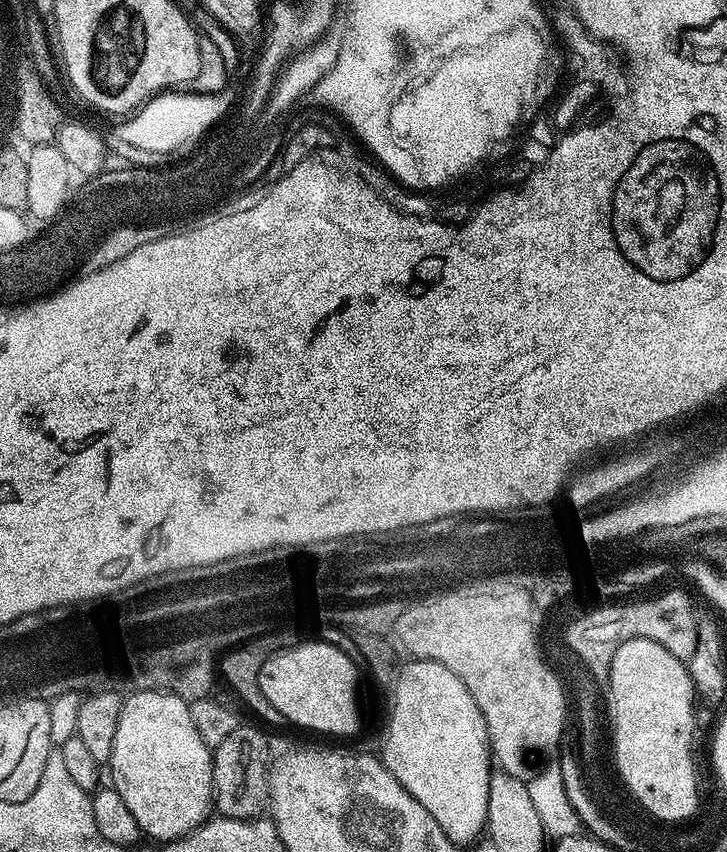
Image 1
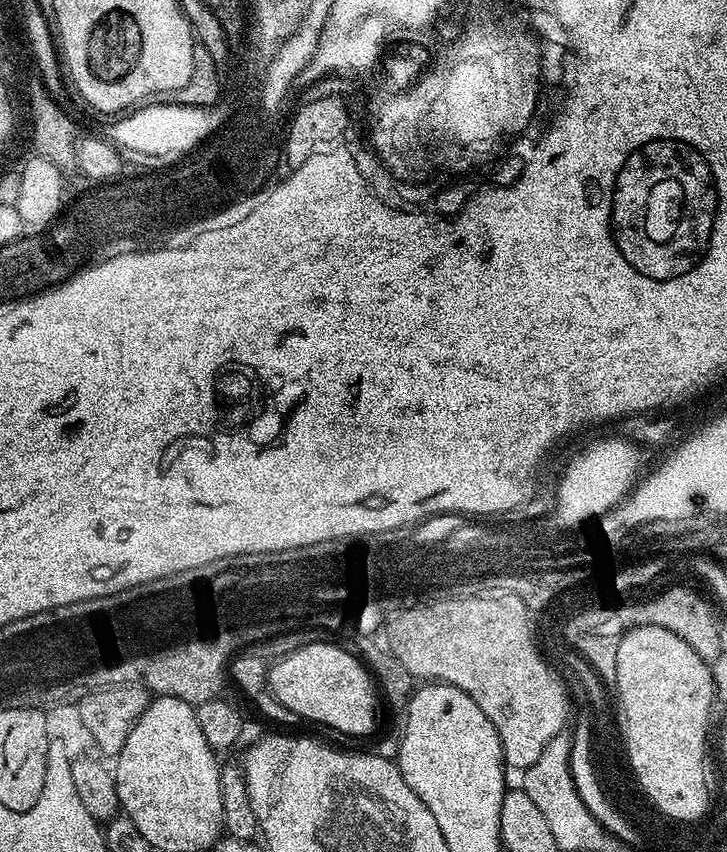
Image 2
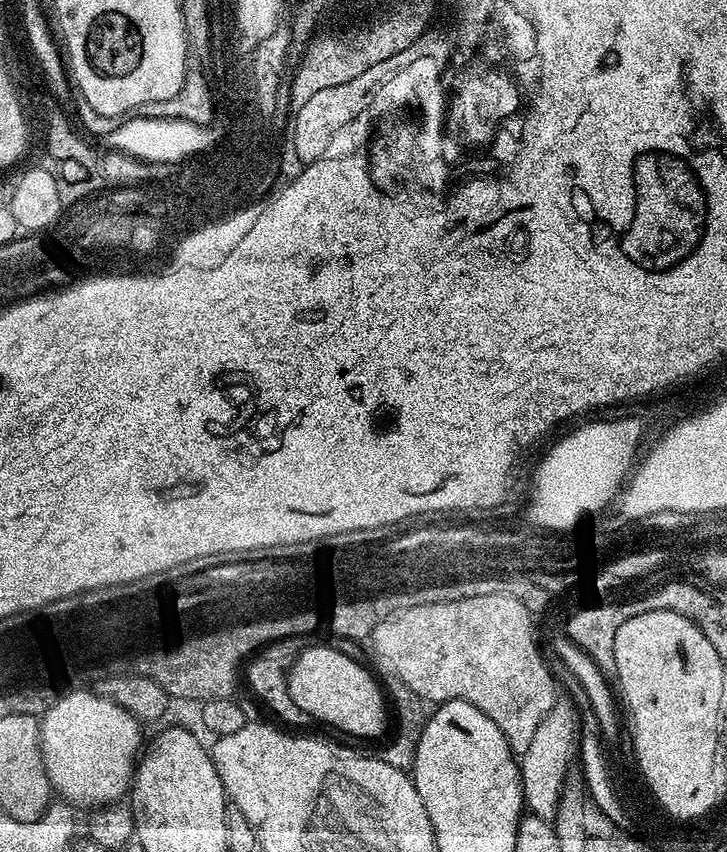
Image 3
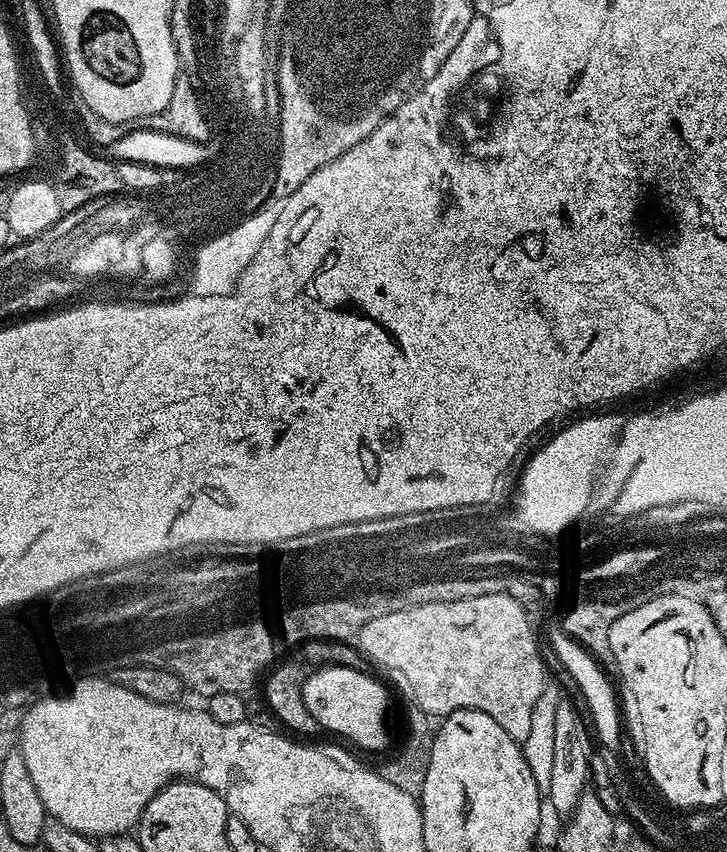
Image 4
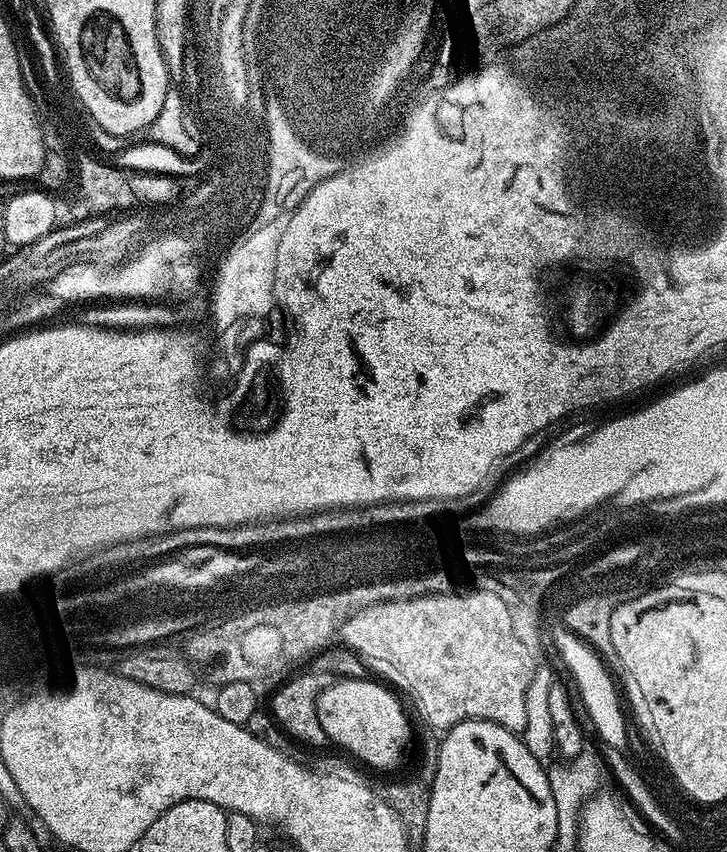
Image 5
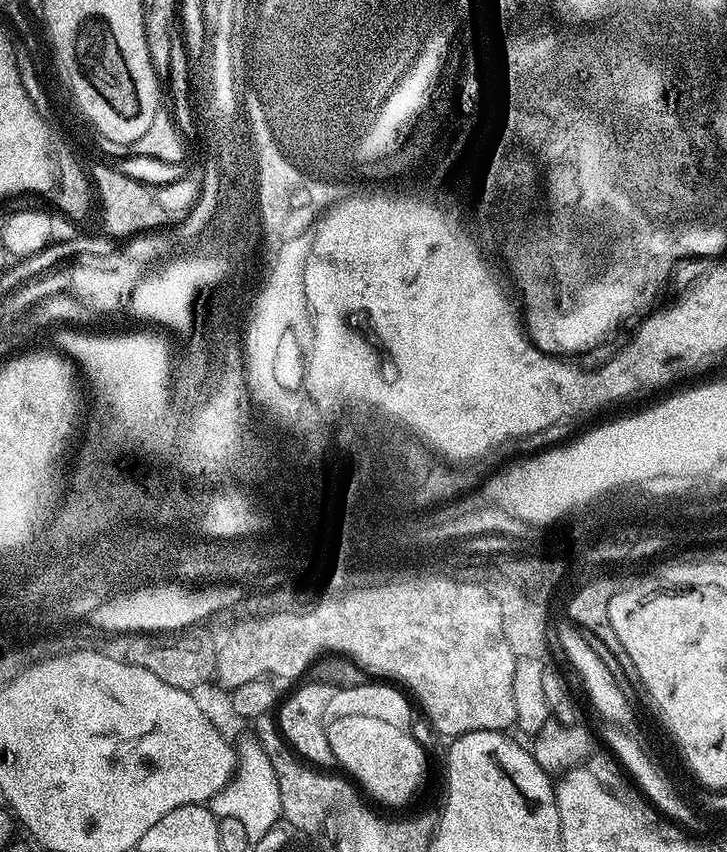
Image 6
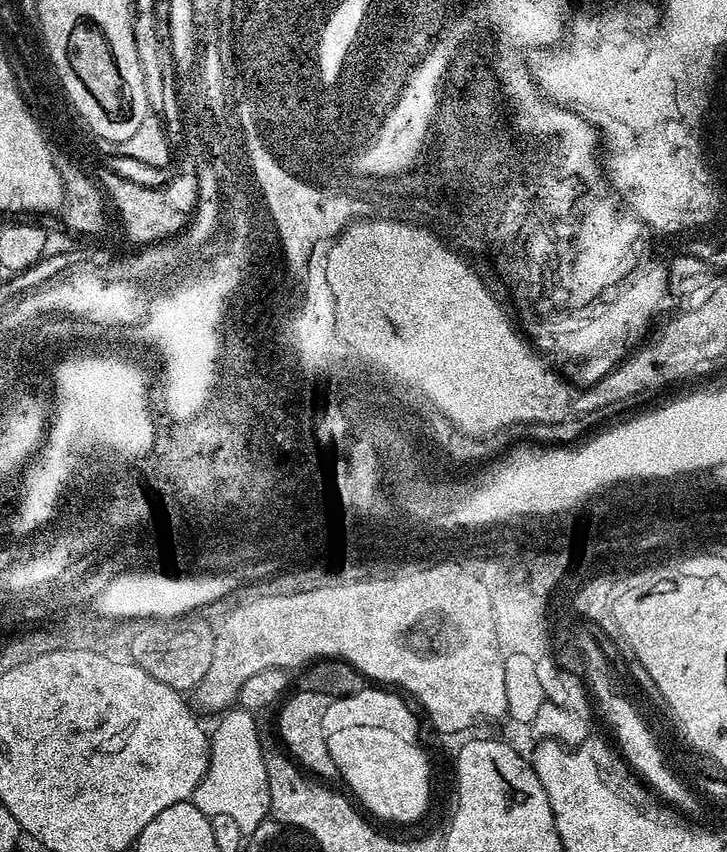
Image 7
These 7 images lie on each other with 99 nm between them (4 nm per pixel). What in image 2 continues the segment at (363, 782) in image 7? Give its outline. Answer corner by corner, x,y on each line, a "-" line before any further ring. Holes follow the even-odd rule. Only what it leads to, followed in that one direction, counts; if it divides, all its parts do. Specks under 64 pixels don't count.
305,644
298,646
298,660
287,660
283,655
273,664
268,672
268,689
272,692
272,697
278,702
282,702
282,706
289,708
294,715
301,721
313,720
316,724
325,724
328,728
333,728
336,732
345,732
348,736
368,736
376,728
376,696
378,700
378,688
374,683
373,677
370,675
369,669
365,667
359,659
355,660
350,653
344,648
339,648
336,644

